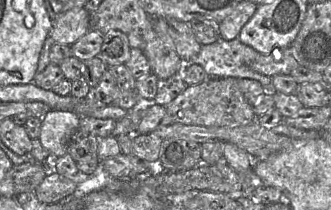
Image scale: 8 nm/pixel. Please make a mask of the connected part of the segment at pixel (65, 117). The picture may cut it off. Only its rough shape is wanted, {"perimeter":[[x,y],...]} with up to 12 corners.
{"perimeter":[[50,110],[42,118],[42,146],[66,155],[79,130],[73,111]]}

